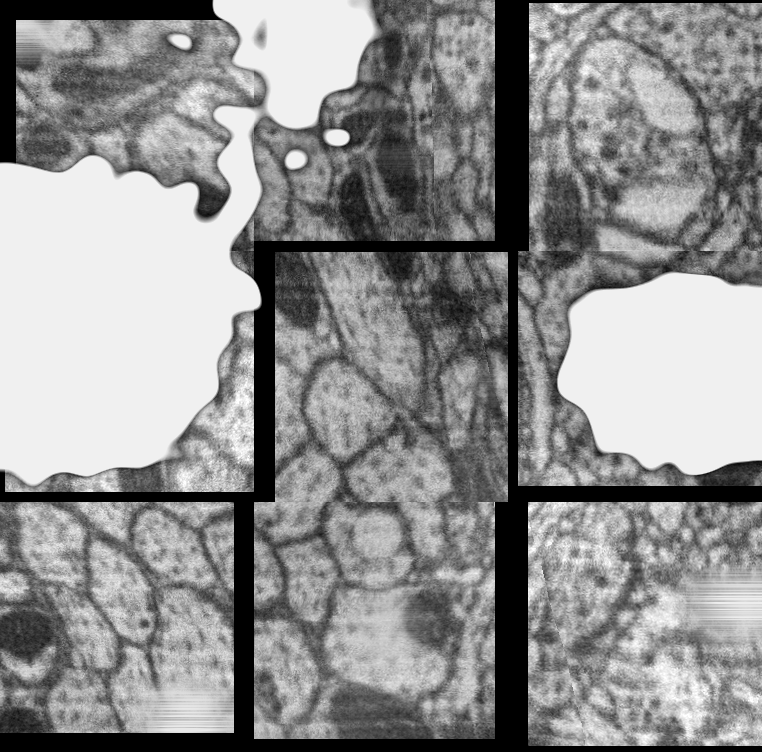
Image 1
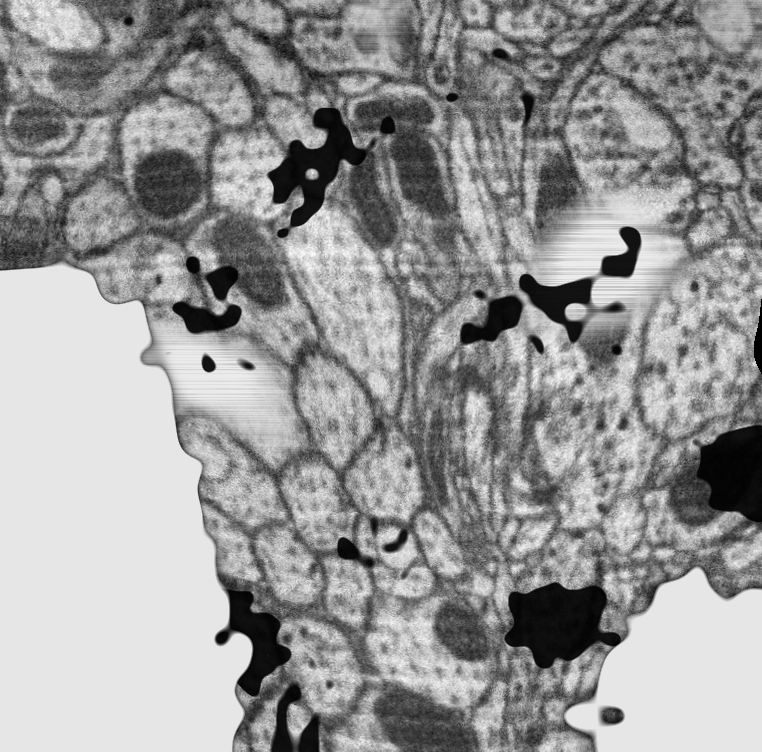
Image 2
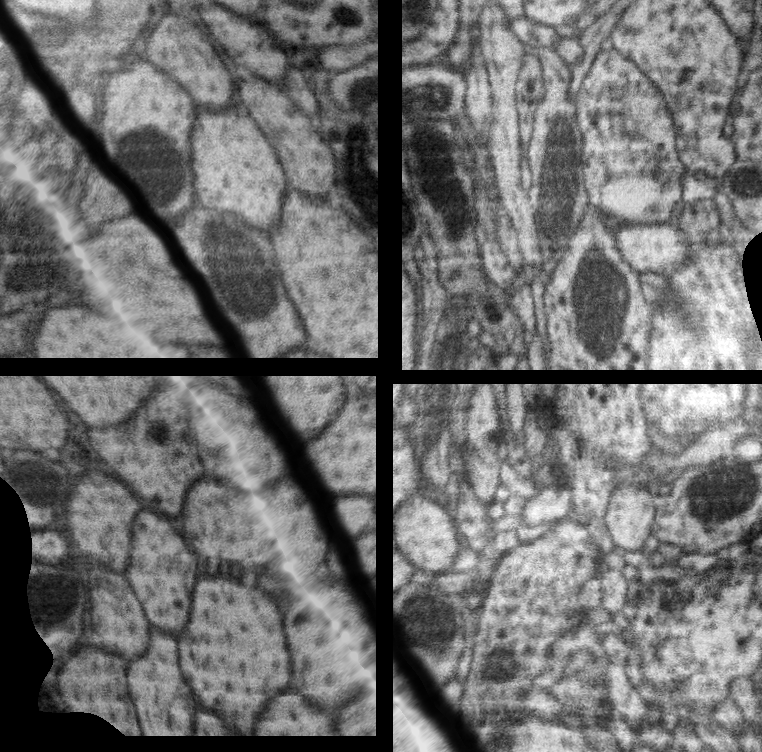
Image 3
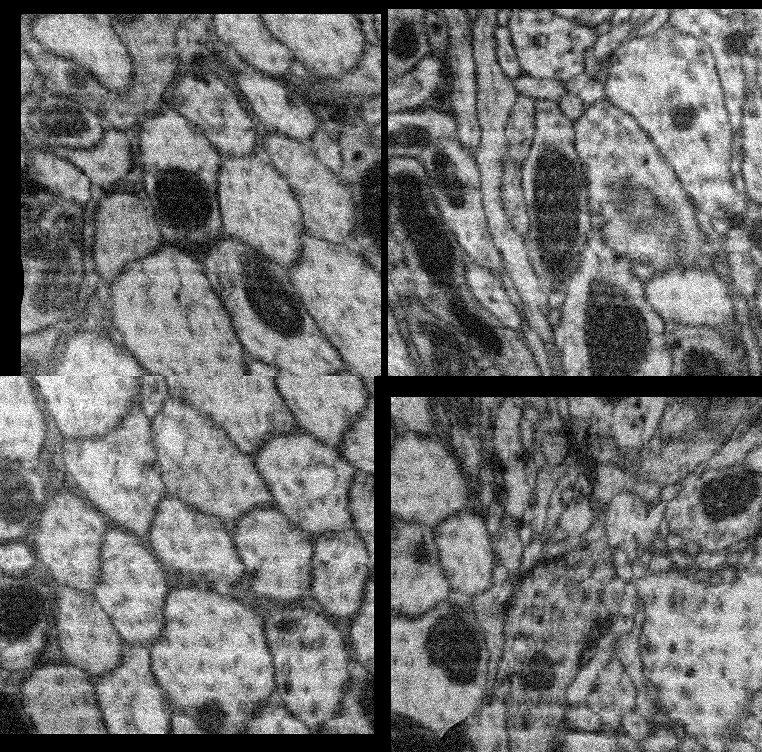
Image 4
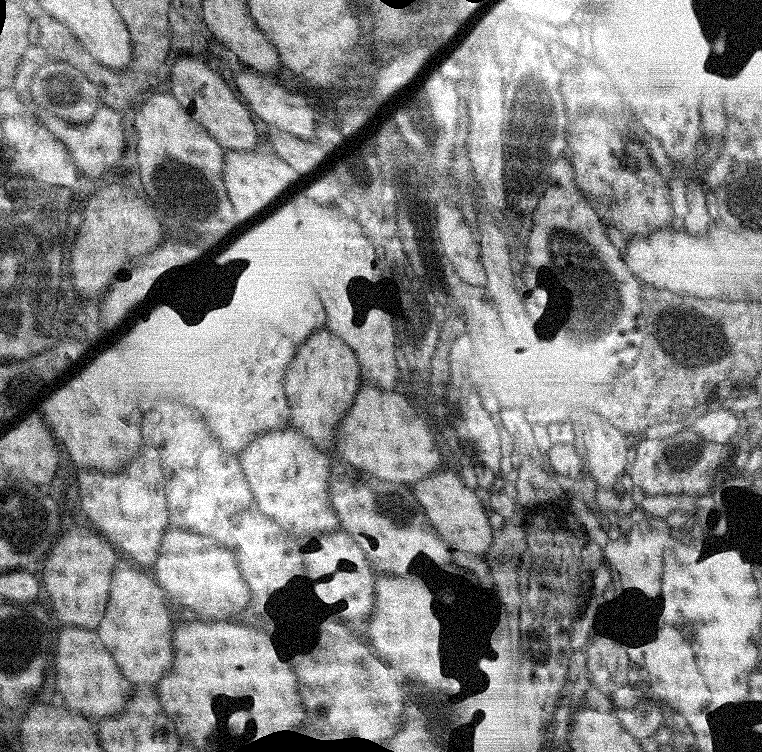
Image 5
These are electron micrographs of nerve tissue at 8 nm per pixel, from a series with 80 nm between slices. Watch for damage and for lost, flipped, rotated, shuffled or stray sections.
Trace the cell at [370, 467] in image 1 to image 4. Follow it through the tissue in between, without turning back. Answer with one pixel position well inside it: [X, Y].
[420, 480]

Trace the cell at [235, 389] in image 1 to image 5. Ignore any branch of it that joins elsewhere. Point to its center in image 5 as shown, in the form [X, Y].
[243, 384]

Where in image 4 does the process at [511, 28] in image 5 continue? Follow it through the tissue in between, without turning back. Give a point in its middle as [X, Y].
[520, 127]

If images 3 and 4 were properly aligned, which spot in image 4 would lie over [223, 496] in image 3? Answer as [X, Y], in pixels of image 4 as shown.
[183, 510]

